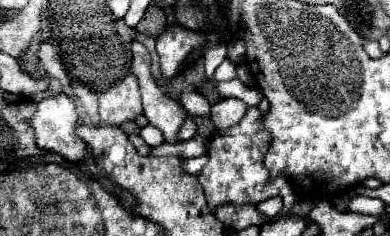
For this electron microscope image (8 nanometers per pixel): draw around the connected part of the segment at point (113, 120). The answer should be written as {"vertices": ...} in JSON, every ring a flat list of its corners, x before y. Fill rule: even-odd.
{"vertices":[[128,72,118,84,100,94,100,120,102,124,120,126,136,120,142,114,140,86,132,72]]}

